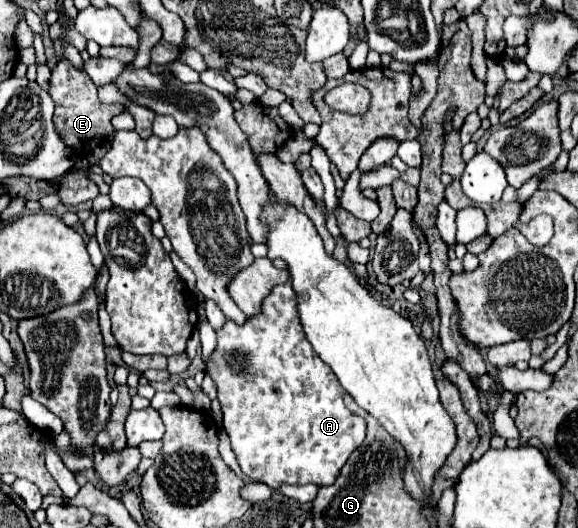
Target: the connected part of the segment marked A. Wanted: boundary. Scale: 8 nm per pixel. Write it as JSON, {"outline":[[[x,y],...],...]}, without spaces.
{"outline":[[[287,283],[277,285],[277,289],[273,289],[269,293],[269,297],[265,297],[261,313],[257,313],[255,317],[247,317],[247,321],[243,325],[233,323],[231,319],[225,321],[225,325],[217,331],[217,347],[211,353],[211,357],[207,359],[207,373],[211,375],[211,379],[217,385],[217,399],[221,403],[221,411],[223,411],[223,427],[231,439],[231,447],[233,453],[237,455],[237,463],[241,467],[241,471],[255,479],[255,481],[263,481],[267,483],[271,489],[277,489],[281,483],[291,483],[291,485],[305,485],[305,483],[315,483],[315,485],[331,485],[341,467],[345,465],[345,461],[349,459],[349,455],[363,443],[365,439],[365,419],[351,413],[345,403],[345,389],[341,387],[341,383],[337,381],[337,375],[333,373],[333,369],[329,369],[329,365],[325,365],[325,361],[321,361],[321,357],[317,357],[317,353],[313,353],[313,347],[309,345],[309,341],[305,341],[305,333],[301,333],[301,323],[297,321],[297,301],[293,301],[293,289]]]}

